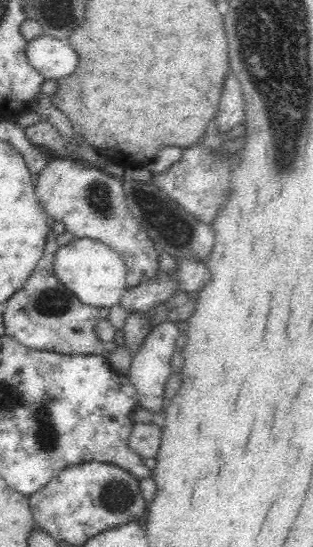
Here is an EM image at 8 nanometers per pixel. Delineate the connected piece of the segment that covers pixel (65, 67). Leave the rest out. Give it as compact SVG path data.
M43 32L27 41L26 61L37 70L44 79L57 79L74 72L78 56L68 38L54 38Z

